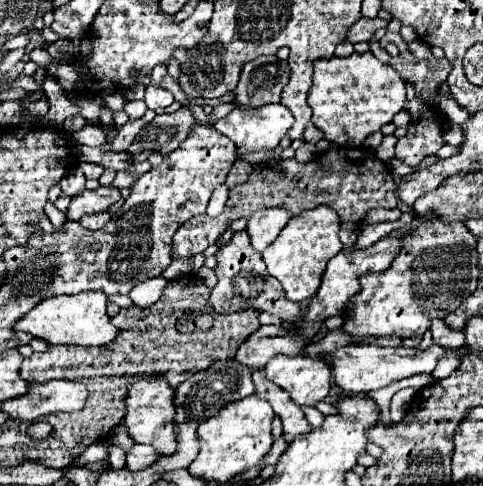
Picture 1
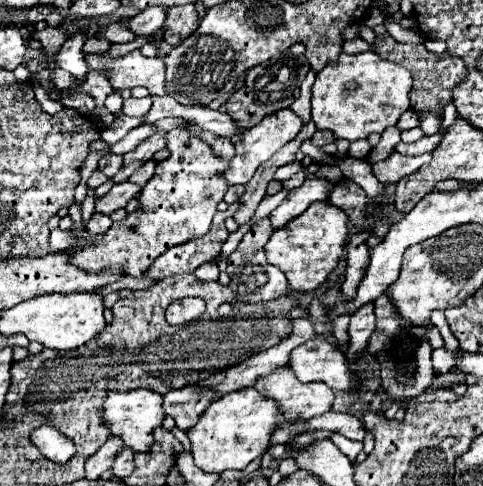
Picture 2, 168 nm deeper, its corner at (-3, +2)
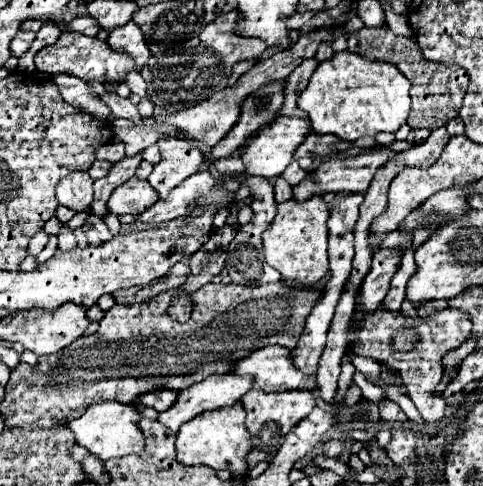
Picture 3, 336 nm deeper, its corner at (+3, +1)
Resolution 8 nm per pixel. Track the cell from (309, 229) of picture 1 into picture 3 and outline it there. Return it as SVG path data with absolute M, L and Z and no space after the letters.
M312 197L310 201L296 205L294 201L286 201L278 205L278 213L270 227L262 233L266 263L278 269L284 281L294 281L300 285L314 285L328 273L328 227L326 221L330 217L328 205L322 197Z

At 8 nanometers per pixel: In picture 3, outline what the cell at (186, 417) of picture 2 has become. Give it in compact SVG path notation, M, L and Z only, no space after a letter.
M158 389L158 391L150 391L150 393L144 393L138 401L146 407L152 407L156 411L166 411L170 409L174 403L176 403L176 397L178 393L176 391L170 391L170 389Z

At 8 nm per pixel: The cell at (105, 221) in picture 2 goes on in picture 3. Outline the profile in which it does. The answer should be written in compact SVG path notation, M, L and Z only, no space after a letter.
M90 215L86 219L86 223L82 225L82 229L88 235L88 243L90 245L102 245L112 237L112 233L108 231L106 223L102 221L102 217L96 217L96 215Z

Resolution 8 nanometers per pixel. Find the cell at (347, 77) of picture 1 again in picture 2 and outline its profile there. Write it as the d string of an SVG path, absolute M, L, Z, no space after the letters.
M374 50L356 56L340 52L338 60L326 64L316 74L316 82L312 86L312 120L316 122L318 130L330 130L336 138L344 138L350 142L368 138L372 132L384 132L388 126L396 126L398 118L410 108L408 100L410 90L412 90L412 76L404 66L380 58Z

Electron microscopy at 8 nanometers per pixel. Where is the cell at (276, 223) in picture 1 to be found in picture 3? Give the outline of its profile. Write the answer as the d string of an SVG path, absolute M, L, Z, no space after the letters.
M378 149L378 151L368 151L358 157L350 159L332 159L328 163L322 163L318 169L314 169L304 181L292 187L292 201L304 203L314 195L324 195L324 193L364 193L376 173L378 167L382 167L386 161L394 157L392 151L388 149Z

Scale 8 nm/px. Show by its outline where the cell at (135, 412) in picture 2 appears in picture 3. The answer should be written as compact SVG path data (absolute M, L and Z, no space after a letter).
M102 401L96 405L90 405L84 415L78 419L72 419L68 423L68 429L74 431L76 443L86 447L94 457L106 461L112 457L124 457L128 453L140 455L144 451L144 433L140 429L142 413L136 405L126 405L118 401Z

